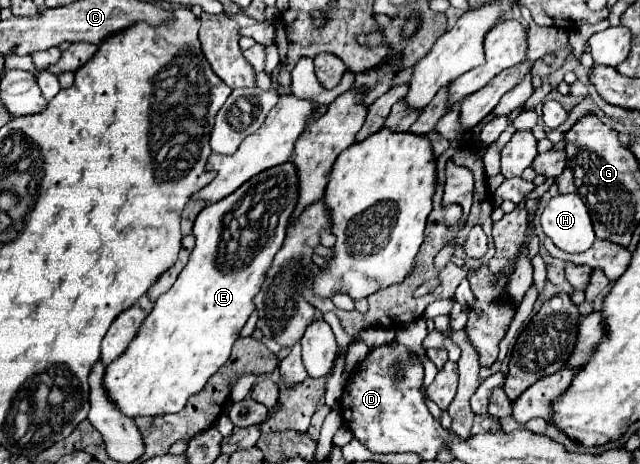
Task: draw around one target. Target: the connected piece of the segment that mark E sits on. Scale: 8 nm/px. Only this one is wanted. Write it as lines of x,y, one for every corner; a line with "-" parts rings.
288,161
254,175
230,197
210,203
200,211
192,229
196,247
192,249
188,265
178,275
176,283
156,299
152,313
144,319
138,335
132,339
124,355
106,367
104,387
126,417
180,411
188,397
202,391
206,381
230,359
234,341
240,337
244,323
256,309
252,299
260,293
274,255
284,243
286,227
298,205
298,193
298,169

